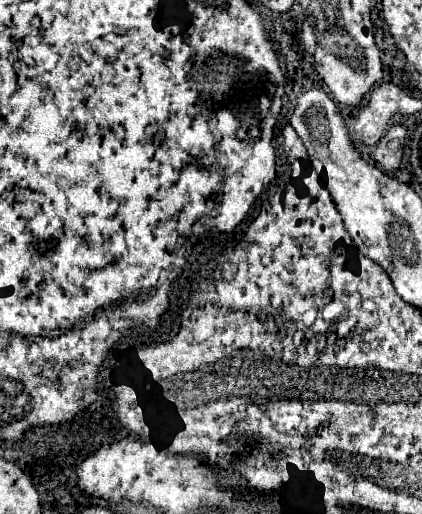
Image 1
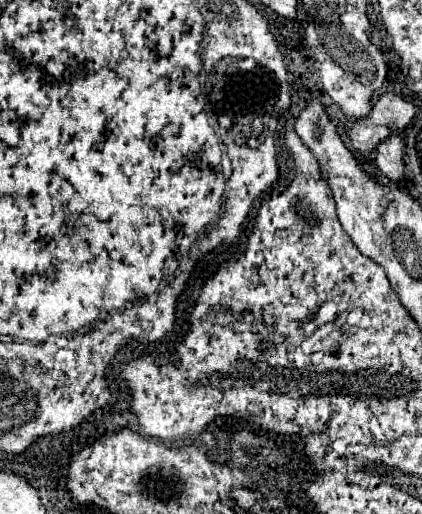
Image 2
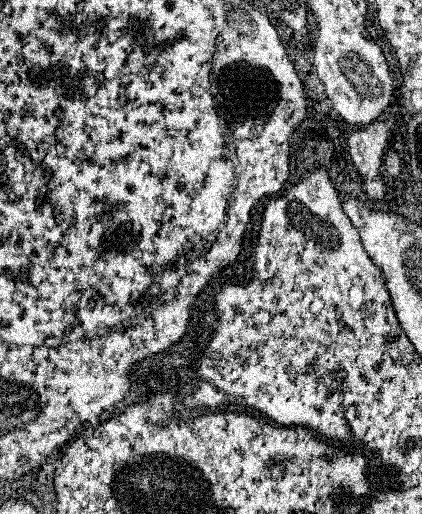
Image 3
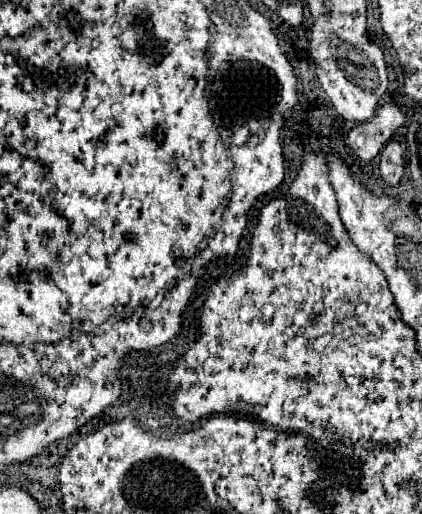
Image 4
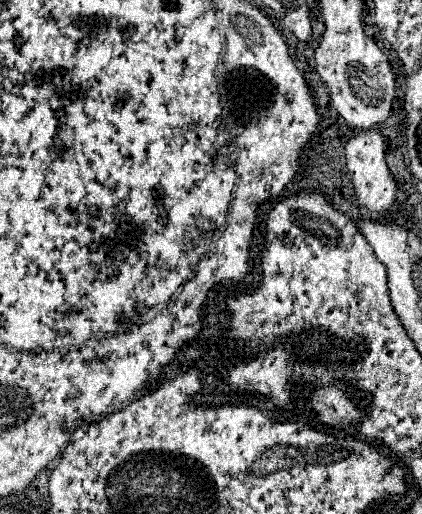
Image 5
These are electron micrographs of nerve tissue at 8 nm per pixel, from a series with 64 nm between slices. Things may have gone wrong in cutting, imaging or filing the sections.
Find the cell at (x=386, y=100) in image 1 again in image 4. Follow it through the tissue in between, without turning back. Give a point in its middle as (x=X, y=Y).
(x=366, y=140)

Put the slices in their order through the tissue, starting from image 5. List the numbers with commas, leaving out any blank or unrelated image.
5, 3, 4, 2, 1

